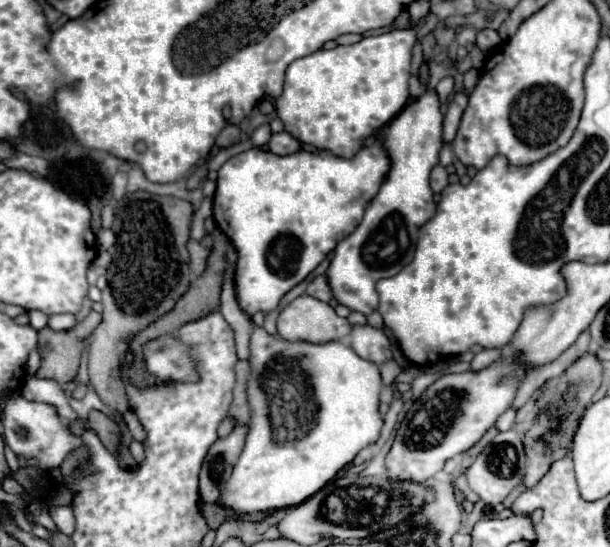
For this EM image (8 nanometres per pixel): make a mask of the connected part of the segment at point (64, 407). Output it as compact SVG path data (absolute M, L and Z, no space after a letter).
M28 378L22 388L22 396L26 400L34 402L46 402L58 408L60 416L66 416L66 420L76 420L76 412L70 408L64 390L54 380L42 380L42 378Z

